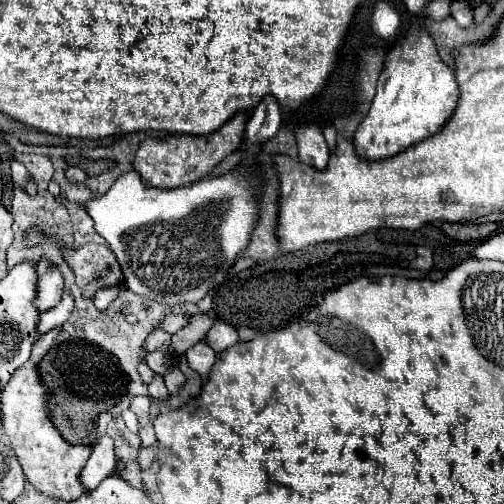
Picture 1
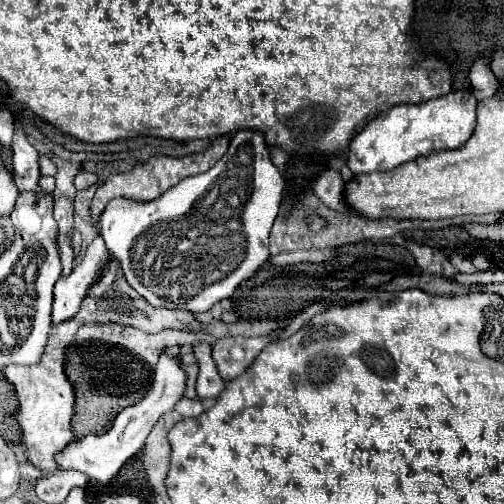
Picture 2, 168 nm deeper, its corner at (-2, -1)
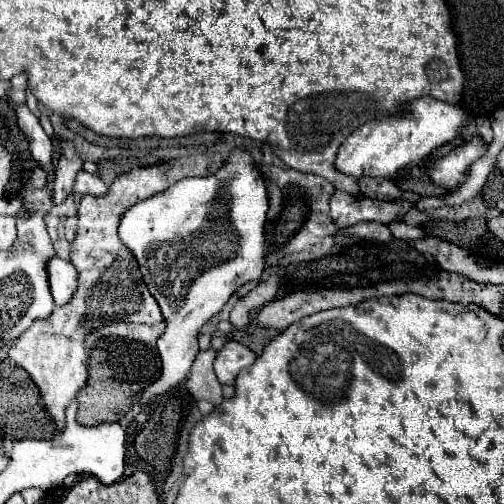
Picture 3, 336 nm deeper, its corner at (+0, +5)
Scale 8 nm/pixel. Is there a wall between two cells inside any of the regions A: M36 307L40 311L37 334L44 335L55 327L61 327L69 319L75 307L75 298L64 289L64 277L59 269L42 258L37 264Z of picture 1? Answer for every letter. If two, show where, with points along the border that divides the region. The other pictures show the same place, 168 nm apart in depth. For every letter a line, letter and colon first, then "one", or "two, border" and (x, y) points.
A: two, border (63, 288), (60, 300), (54, 306), (41, 312)

